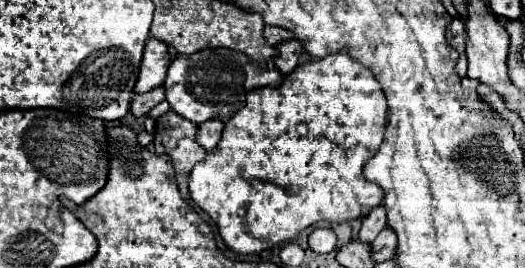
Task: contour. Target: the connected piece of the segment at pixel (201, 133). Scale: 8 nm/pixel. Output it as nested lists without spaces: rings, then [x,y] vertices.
[[[210,119],[210,121],[206,121],[206,123],[202,123],[202,125],[198,127],[196,141],[198,141],[206,151],[210,151],[210,149],[214,149],[214,147],[218,145],[218,141],[220,141],[220,137],[222,137],[222,129],[224,129],[222,121]]]

